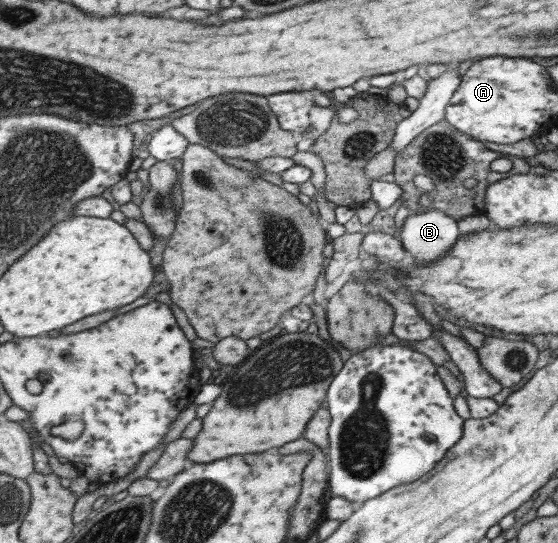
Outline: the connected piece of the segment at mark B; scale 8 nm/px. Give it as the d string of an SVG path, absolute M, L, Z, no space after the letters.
M436 209L410 212L396 234L416 262L432 262L446 254L458 238L456 221Z

